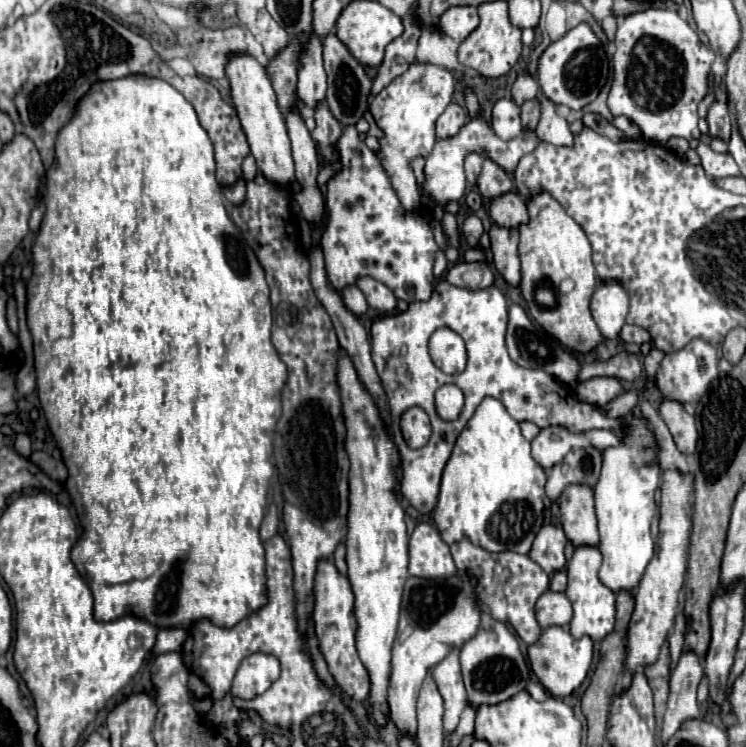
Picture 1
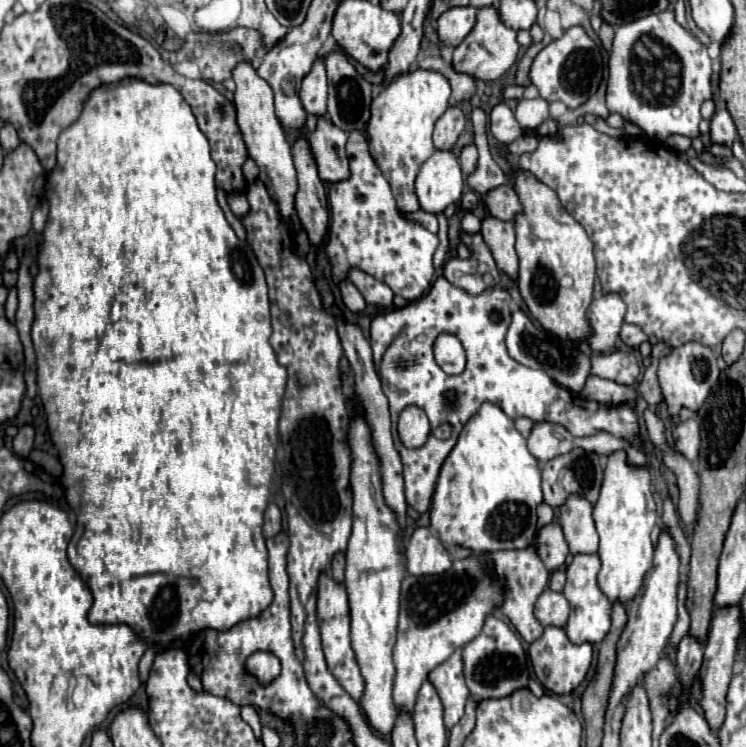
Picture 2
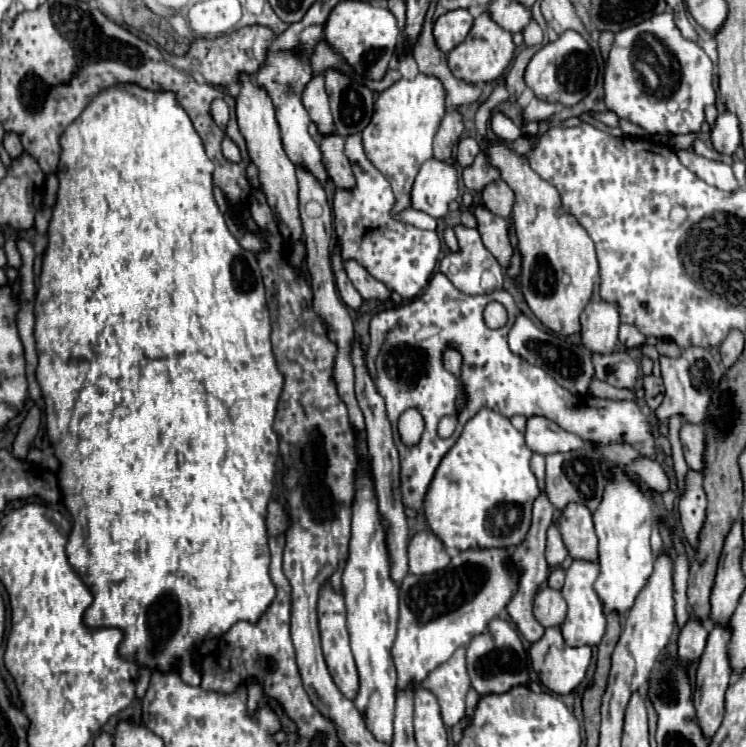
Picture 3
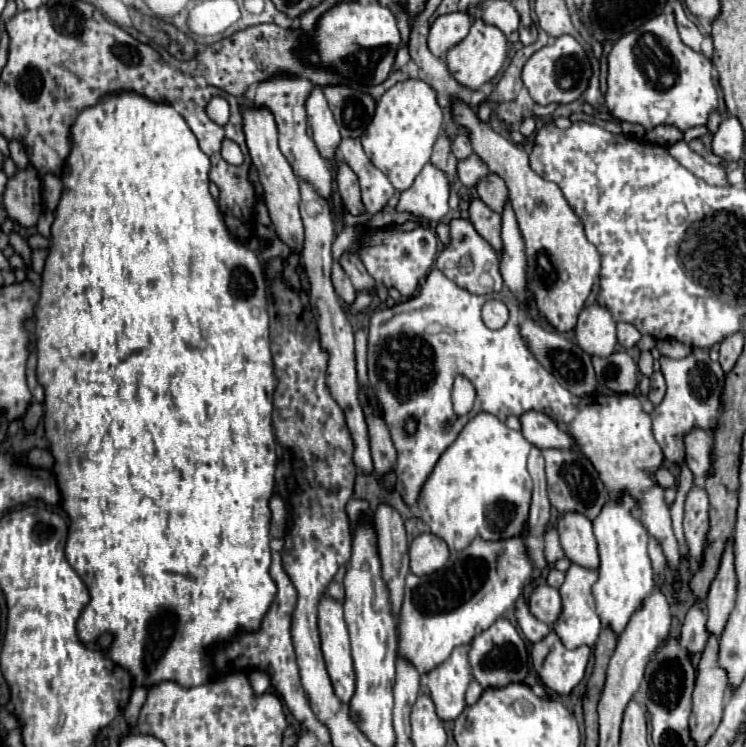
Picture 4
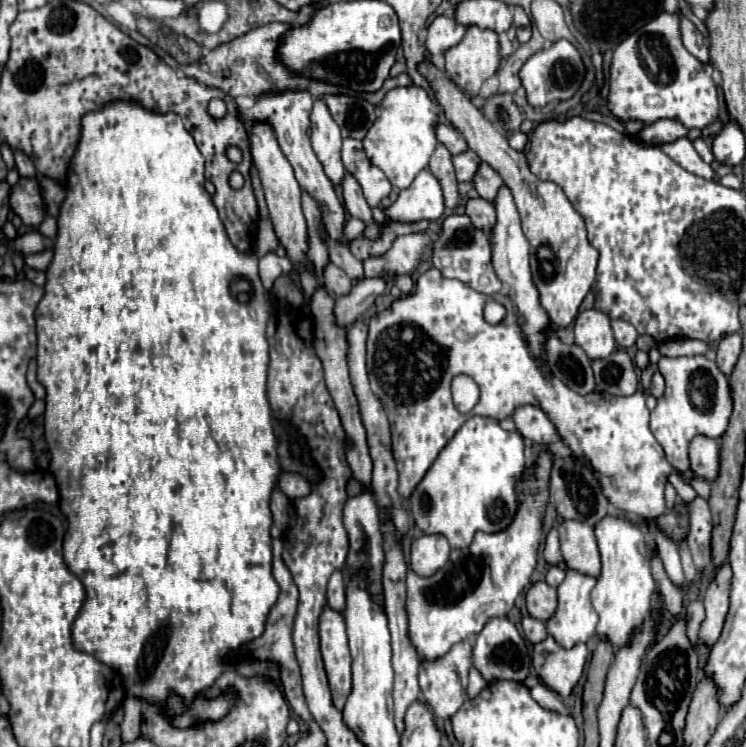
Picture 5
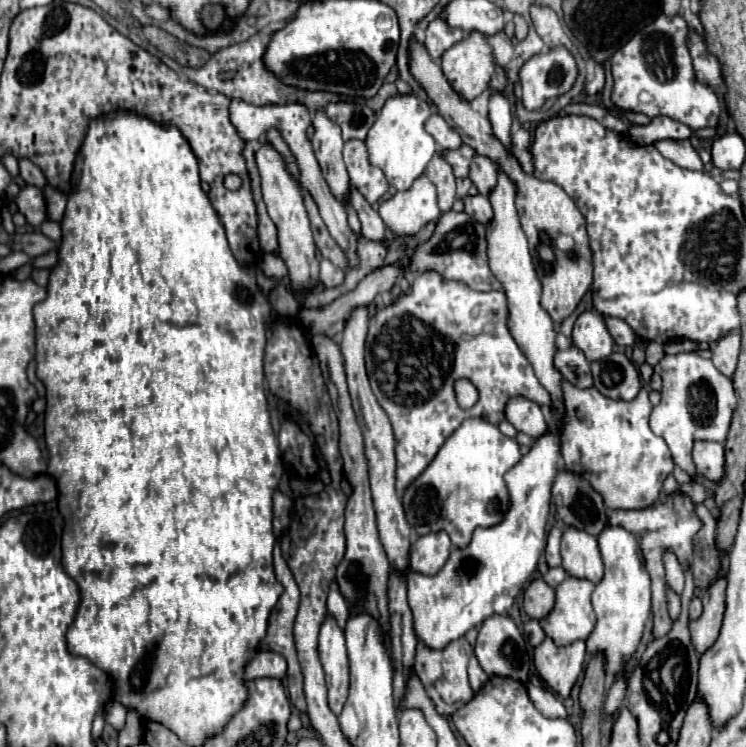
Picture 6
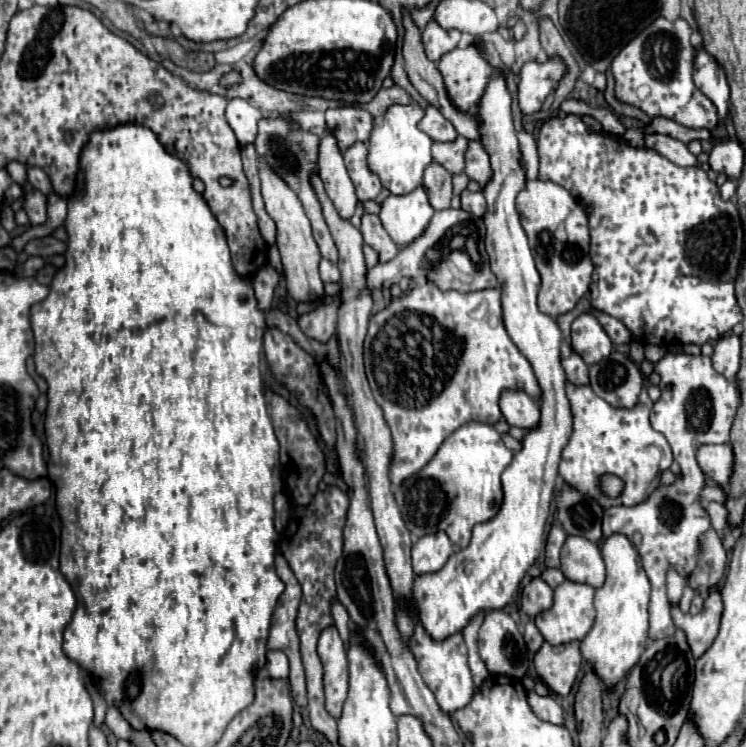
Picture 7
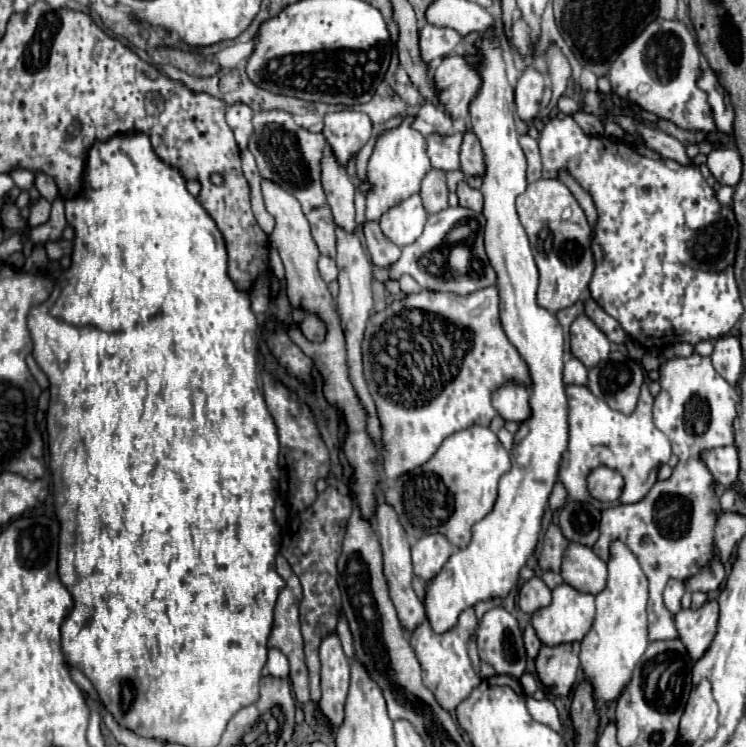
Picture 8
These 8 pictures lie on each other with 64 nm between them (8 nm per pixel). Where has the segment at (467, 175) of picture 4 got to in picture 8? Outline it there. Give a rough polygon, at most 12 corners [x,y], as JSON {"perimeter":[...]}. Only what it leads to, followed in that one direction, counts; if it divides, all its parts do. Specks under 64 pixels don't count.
{"perimeter":[[462,134],[426,136],[432,168],[458,170]]}

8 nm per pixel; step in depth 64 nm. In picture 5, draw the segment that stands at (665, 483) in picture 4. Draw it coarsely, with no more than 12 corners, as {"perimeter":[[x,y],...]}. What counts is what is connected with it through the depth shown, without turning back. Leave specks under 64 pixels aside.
{"perimeter":[[676,472],[668,476],[678,496],[692,502],[698,494]]}

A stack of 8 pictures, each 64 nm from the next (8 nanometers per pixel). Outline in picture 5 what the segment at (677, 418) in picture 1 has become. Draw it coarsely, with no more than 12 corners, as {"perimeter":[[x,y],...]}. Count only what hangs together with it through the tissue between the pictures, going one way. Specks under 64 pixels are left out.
{"perimeter":[[694,438],[692,472],[708,482],[720,470],[720,442]]}

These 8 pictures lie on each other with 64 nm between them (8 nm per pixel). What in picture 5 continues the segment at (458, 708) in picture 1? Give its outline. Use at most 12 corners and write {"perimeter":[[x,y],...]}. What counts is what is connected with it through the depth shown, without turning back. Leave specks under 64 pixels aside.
{"perimeter":[[472,644],[422,660],[420,690],[438,720],[468,698]]}

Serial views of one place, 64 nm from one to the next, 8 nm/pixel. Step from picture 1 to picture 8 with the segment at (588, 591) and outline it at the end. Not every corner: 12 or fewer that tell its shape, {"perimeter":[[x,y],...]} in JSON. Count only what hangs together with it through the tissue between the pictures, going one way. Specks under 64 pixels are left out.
{"perimeter":[[568,584],[532,614],[544,646],[580,642],[594,622],[594,596]]}

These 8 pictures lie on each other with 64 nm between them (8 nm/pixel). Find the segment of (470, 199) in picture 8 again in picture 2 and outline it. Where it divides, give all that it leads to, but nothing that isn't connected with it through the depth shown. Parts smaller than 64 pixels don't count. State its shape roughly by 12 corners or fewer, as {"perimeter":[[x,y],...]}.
{"perimeter":[[494,216],[480,232],[498,268],[518,276],[514,224]]}

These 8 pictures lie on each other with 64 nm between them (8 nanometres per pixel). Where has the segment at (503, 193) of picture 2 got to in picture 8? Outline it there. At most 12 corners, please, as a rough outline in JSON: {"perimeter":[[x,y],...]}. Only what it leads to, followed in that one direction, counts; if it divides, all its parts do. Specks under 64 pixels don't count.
{"perimeter":[[470,130],[460,146],[466,176],[484,174],[482,146]]}

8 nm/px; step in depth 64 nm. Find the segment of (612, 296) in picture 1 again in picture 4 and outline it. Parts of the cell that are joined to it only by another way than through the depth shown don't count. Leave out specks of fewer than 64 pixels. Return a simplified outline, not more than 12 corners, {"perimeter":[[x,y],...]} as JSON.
{"perimeter":[[598,304],[580,312],[574,332],[590,356],[616,350],[616,320]]}

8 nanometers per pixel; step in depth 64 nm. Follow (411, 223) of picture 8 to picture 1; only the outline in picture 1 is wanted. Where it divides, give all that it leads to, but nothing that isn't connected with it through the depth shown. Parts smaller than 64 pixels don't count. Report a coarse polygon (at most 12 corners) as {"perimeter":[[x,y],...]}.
{"perimeter":[[482,116],[438,140],[424,164],[422,204],[460,202],[464,156],[478,152],[506,172],[538,146],[524,130],[500,140]]}

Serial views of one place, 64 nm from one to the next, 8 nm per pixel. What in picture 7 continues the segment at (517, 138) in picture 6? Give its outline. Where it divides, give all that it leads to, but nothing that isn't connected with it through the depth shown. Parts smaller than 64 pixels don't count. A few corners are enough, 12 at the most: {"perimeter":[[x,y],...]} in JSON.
{"perimeter":[[520,132],[522,162],[530,180],[538,178],[538,148],[528,132]]}

